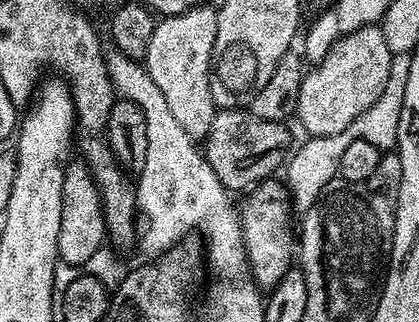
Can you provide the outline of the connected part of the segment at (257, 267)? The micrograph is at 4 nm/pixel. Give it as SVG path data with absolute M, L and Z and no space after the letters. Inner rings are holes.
M269 179L261 181L245 197L248 198L244 206L239 206L238 212L244 232L244 246L248 252L248 267L257 286L273 287L294 265L294 231L288 215L290 194L281 182L279 185L276 179Z

